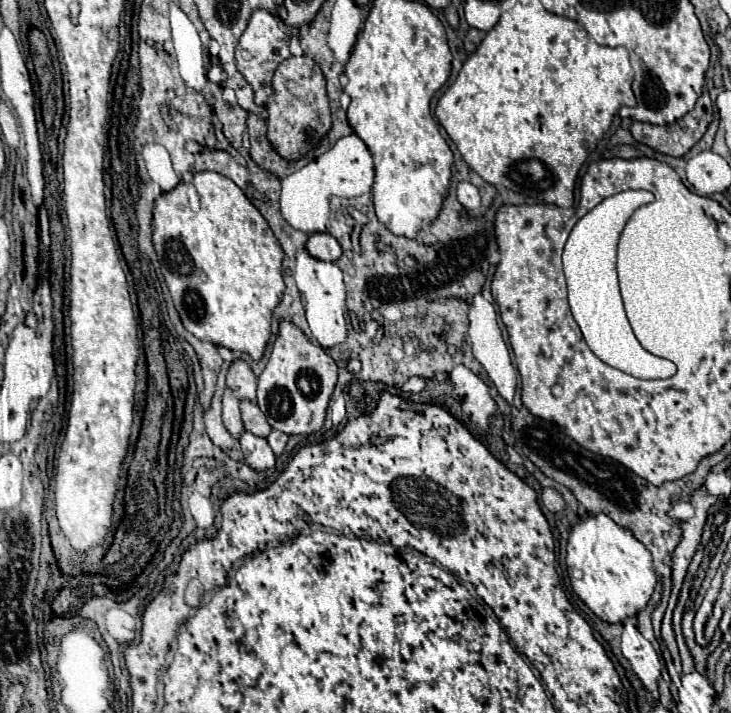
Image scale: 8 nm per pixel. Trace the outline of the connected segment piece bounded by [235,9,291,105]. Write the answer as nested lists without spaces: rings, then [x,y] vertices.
[[[257,9],[253,13],[253,17],[249,19],[249,25],[245,29],[245,33],[239,39],[237,51],[235,51],[235,59],[237,59],[237,69],[241,71],[241,75],[245,77],[245,81],[253,87],[255,93],[255,103],[257,105],[265,105],[267,97],[273,93],[271,89],[271,77],[277,69],[277,65],[285,59],[289,59],[289,35],[285,31],[285,27],[281,27],[277,23],[277,19],[265,11],[265,9]]]

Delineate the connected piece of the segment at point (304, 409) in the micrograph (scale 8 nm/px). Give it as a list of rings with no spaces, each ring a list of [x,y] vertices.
[[[283,321],[269,363],[259,375],[257,405],[267,415],[273,429],[283,431],[285,435],[311,435],[323,427],[335,381],[337,365],[329,353],[317,343],[311,343],[293,323]]]

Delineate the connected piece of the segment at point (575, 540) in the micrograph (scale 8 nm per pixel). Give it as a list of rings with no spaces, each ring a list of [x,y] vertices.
[[[603,513],[587,515],[571,527],[565,563],[573,591],[599,619],[607,623],[625,621],[627,617],[645,609],[657,583],[647,547],[643,547],[643,543],[639,543],[631,531],[619,527]]]

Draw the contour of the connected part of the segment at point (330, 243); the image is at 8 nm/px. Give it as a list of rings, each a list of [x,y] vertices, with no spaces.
[[[313,233],[313,235],[309,235],[307,251],[315,259],[323,259],[323,261],[337,261],[341,257],[341,245],[329,233]]]

